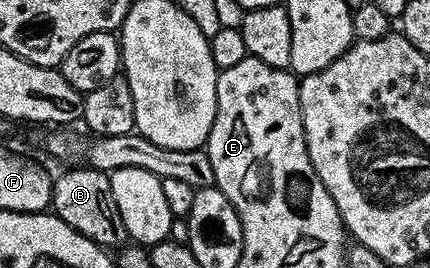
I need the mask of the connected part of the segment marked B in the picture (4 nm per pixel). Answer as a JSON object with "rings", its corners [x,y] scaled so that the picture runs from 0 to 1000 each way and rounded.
{"rings":[[[205,623],[160,631],[137,653],[133,646],[123,679],[119,780],[128,806],[156,832],[156,847],[174,847],[174,862],[184,862],[223,914],[281,922],[293,910],[295,873],[286,847],[286,817],[272,799],[267,728],[258,728],[251,646]]]}

